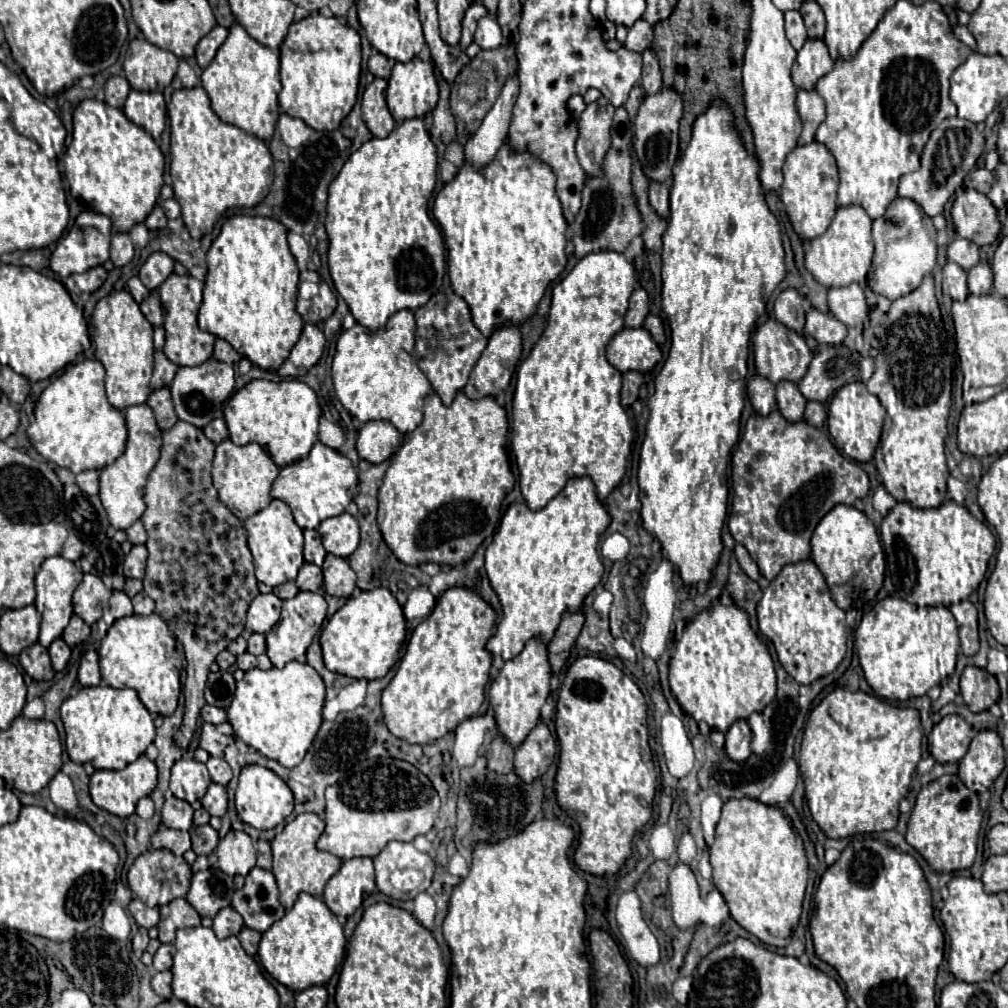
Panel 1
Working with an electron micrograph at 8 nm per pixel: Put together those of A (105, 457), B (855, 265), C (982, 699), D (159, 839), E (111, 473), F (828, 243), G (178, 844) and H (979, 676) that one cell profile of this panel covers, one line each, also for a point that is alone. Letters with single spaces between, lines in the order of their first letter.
A
B F
C H
D G
E

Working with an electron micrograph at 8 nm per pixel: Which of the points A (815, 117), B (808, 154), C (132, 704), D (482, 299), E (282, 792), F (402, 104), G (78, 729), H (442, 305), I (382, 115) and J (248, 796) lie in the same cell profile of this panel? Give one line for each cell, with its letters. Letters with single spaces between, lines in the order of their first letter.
A
B
C G
D
E J
F
H
I

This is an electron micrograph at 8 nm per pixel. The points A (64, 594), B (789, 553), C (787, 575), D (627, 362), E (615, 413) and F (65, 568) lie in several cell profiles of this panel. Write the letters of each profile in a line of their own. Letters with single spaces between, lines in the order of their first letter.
A F
B
C
D
E

